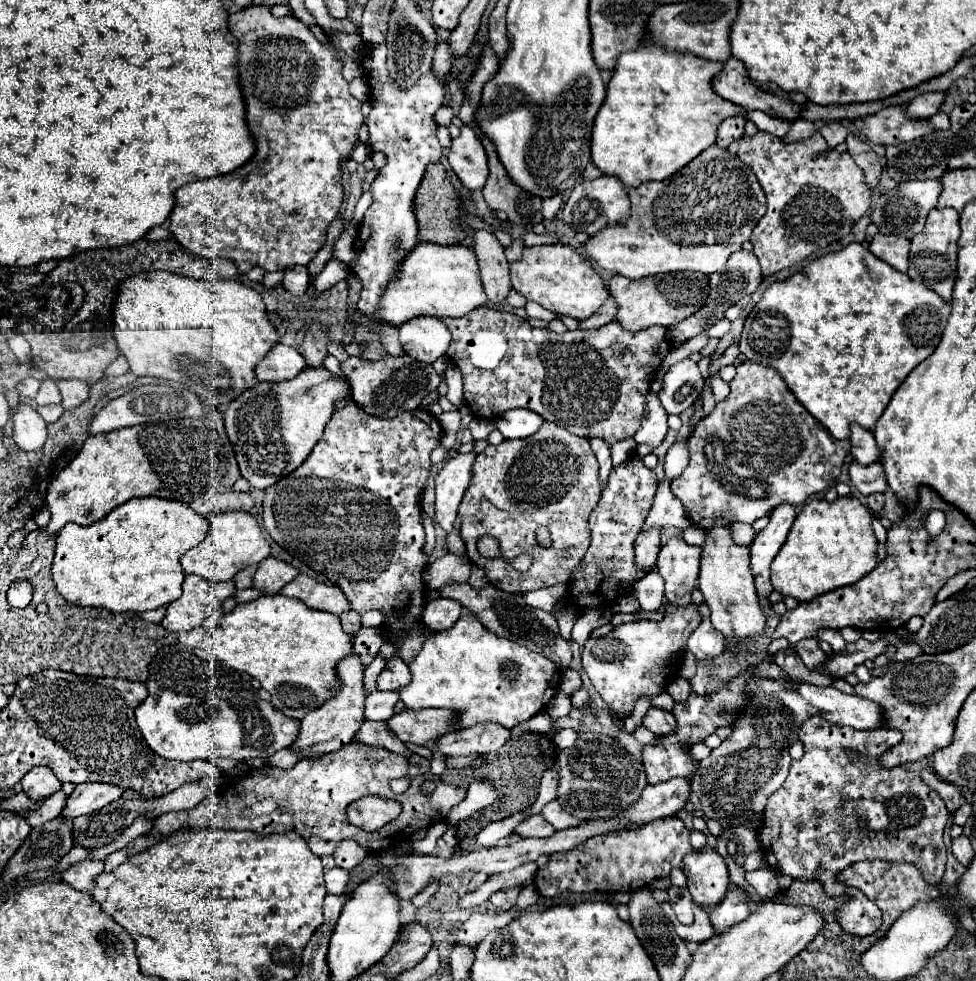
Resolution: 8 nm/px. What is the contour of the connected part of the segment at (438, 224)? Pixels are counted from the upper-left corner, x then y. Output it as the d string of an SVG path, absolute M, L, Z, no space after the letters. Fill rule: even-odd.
M440 162L430 164L424 180L416 194L416 218L418 218L418 238L420 242L434 242L434 244L456 244L458 242L458 228L460 228L460 194L452 186L444 166Z

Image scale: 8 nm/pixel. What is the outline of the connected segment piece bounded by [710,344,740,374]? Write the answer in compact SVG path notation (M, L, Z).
M732 344L712 366L710 366L710 374L714 374L714 372L718 372L722 366L726 366L726 364L732 364L734 360L736 360L736 356L740 354L740 348L738 348L738 344Z

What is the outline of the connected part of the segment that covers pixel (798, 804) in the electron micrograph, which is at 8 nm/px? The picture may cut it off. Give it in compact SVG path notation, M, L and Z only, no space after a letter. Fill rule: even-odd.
M812 716L812 718L808 718L808 720L800 726L800 742L804 744L804 756L802 756L800 760L796 760L796 762L790 764L788 780L782 784L782 788L778 788L778 790L768 798L766 808L764 808L764 816L762 816L762 826L758 828L760 850L762 850L762 854L766 856L768 864L770 864L776 872L788 874L788 876L792 876L792 878L816 880L816 882L820 882L820 884L824 886L824 890L826 890L826 894L828 894L830 898L836 898L836 896L848 896L848 898L850 898L850 900L836 912L836 920L838 920L838 924L842 926L844 932L854 934L854 936L870 936L870 934L874 934L874 932L880 928L880 924L882 924L882 912L880 912L880 908L878 908L876 904L872 904L860 890L848 888L848 886L844 886L842 882L838 882L834 876L836 876L840 870L844 870L846 866L850 866L850 864L854 864L854 862L874 860L874 858L888 860L888 862L910 862L910 864L914 864L914 866L922 872L922 876L924 876L924 880L926 880L928 884L936 886L936 884L942 880L944 866L946 866L946 844L944 844L944 840L942 840L942 834L944 834L944 826L946 826L946 822L948 822L948 810L946 810L946 806L944 806L944 800L942 800L934 790L930 790L926 784L922 784L922 780L920 780L922 762L926 762L926 760L916 760L916 762L912 762L912 764L900 764L900 766L896 766L896 768L884 768L884 766L878 762L878 756L882 756L888 748L896 746L900 740L902 740L902 736L900 736L900 732L896 732L896 730L886 730L886 728L882 728L882 730L854 730L854 728L848 728L848 726L832 724L832 722L824 720L822 716ZM848 750L858 752L864 760L850 762L850 760L848 760L848 754L846 754Z

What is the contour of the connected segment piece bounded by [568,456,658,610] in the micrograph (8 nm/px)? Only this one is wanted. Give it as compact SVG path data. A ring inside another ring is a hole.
M634 456L620 466L612 468L606 488L602 490L602 498L590 514L590 532L592 544L586 552L584 560L576 570L572 570L568 582L568 596L574 600L576 608L600 608L610 606L620 590L620 584L634 584L644 578L648 572L644 568L636 568L634 562L634 540L642 530L642 524L652 508L652 500L658 488L658 478L654 470L646 468L640 456Z

